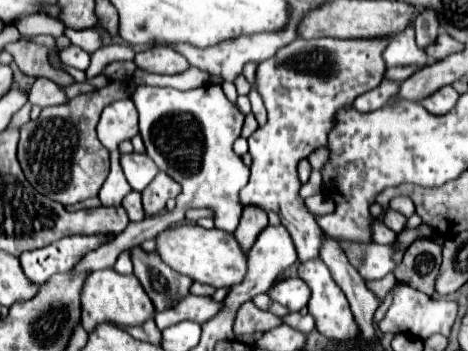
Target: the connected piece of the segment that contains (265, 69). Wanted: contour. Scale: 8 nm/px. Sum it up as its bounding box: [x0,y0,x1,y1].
[242,38,388,262]

